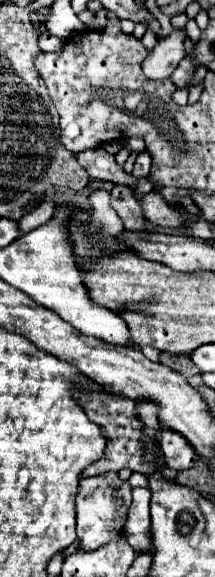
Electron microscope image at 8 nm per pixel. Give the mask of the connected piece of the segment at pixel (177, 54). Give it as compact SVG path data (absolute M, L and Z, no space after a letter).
M172 31L168 37L160 39L146 61L142 61L142 71L148 79L166 79L184 57L184 33Z

